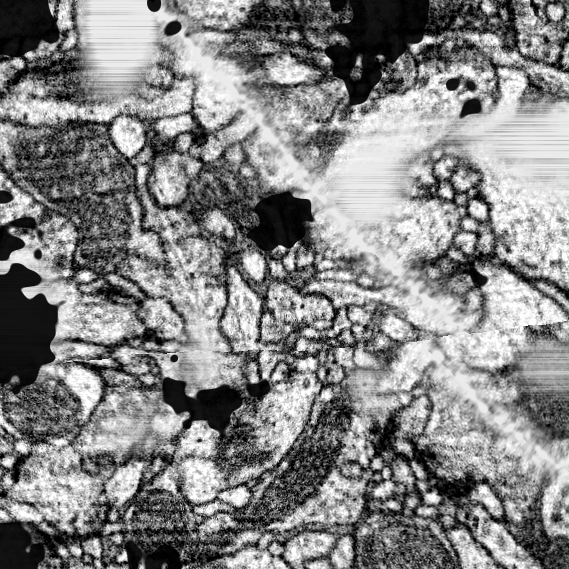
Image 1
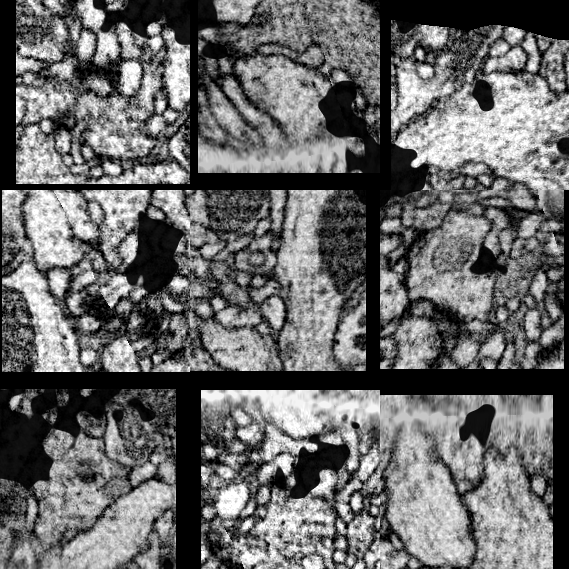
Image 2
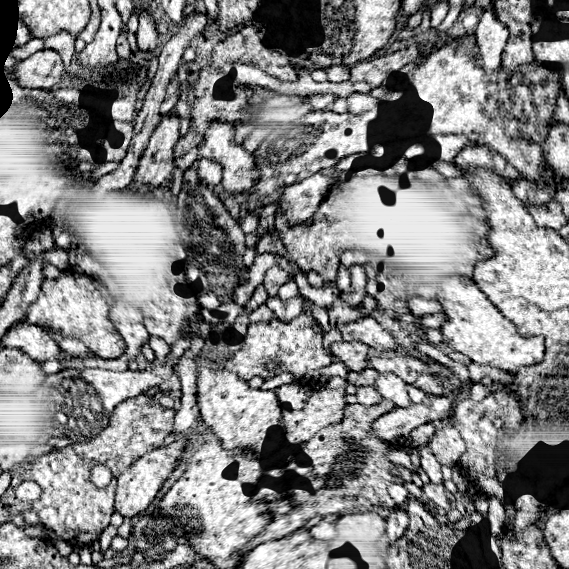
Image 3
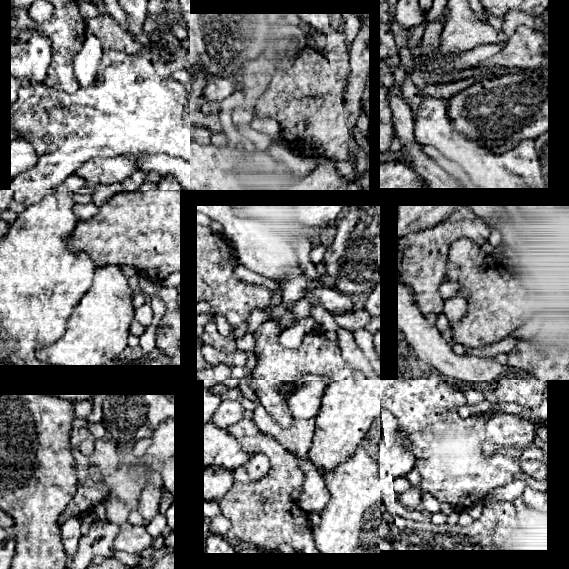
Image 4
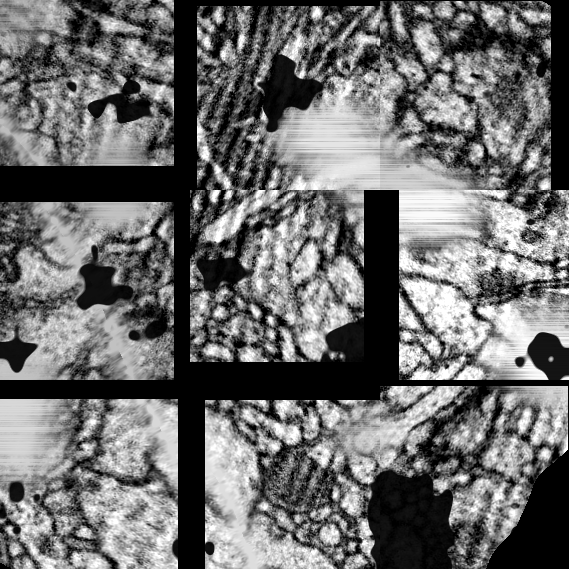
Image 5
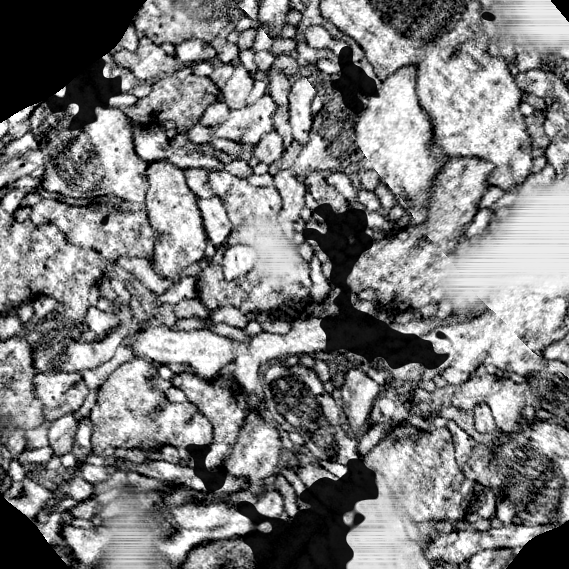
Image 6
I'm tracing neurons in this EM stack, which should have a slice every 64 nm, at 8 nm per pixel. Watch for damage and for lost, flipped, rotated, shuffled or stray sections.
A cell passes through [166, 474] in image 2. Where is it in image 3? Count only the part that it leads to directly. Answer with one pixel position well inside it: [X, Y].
[339, 74]

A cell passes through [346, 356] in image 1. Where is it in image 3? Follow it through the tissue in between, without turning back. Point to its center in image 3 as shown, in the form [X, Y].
[391, 388]

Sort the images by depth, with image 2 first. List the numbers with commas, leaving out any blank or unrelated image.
2, 5, 6, 4, 3, 1

